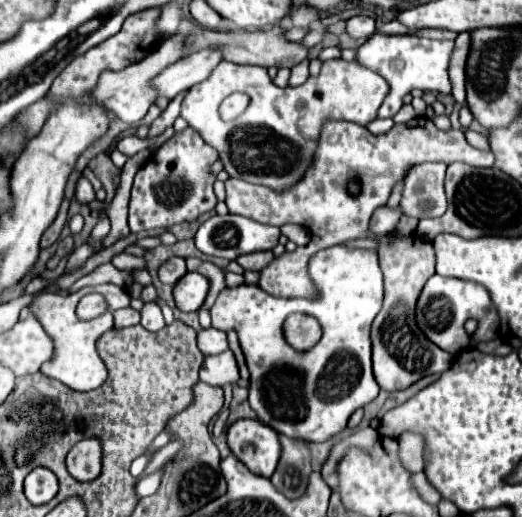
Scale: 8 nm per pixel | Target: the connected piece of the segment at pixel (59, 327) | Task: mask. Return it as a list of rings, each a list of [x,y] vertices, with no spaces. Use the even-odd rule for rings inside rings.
[[[98,285],[98,287],[84,287],[76,293],[70,295],[58,295],[58,293],[50,293],[50,291],[40,291],[32,303],[28,305],[30,313],[40,321],[40,325],[44,327],[44,331],[50,335],[50,339],[54,341],[54,355],[50,361],[42,363],[40,371],[52,379],[62,381],[64,385],[72,387],[74,391],[90,391],[90,389],[98,389],[108,373],[106,373],[106,365],[100,359],[98,351],[96,351],[96,339],[106,333],[112,327],[112,313],[120,307],[128,307],[130,305],[130,295],[126,289],[118,287],[118,285]],[[88,293],[100,293],[106,299],[108,311],[100,317],[94,317],[90,321],[80,321],[76,317],[76,305],[78,301],[88,295]]]

